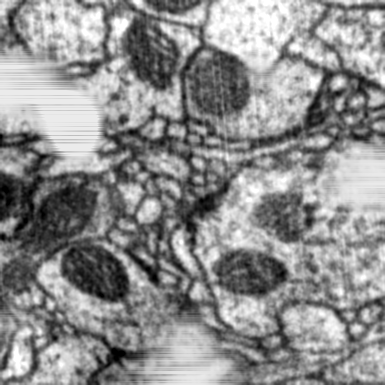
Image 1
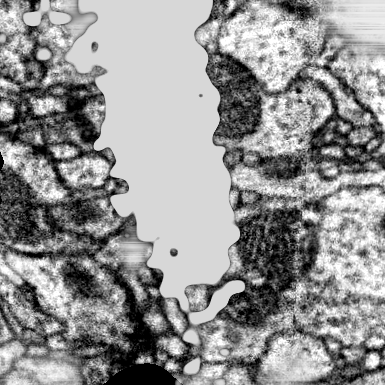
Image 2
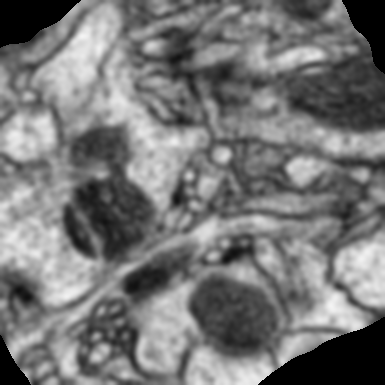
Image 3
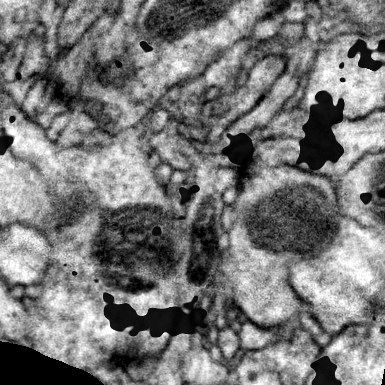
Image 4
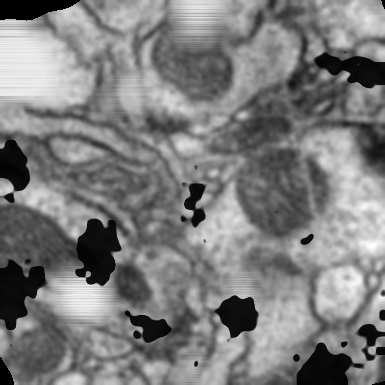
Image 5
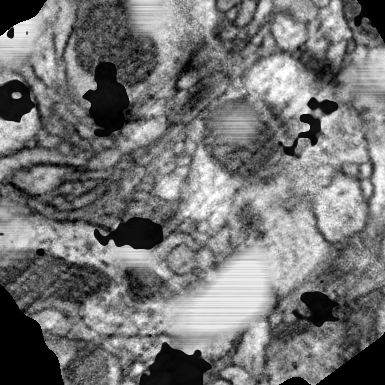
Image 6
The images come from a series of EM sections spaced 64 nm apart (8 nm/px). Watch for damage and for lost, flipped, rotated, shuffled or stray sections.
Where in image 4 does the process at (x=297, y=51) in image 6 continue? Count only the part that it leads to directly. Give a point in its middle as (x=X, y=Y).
(x=198, y=371)

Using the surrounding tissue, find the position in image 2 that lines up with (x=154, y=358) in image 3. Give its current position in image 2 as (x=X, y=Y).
(x=317, y=101)

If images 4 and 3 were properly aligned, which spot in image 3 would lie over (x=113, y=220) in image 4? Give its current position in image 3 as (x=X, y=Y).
(x=118, y=185)

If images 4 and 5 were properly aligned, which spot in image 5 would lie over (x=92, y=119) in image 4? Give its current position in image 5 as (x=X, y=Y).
(x=186, y=288)

